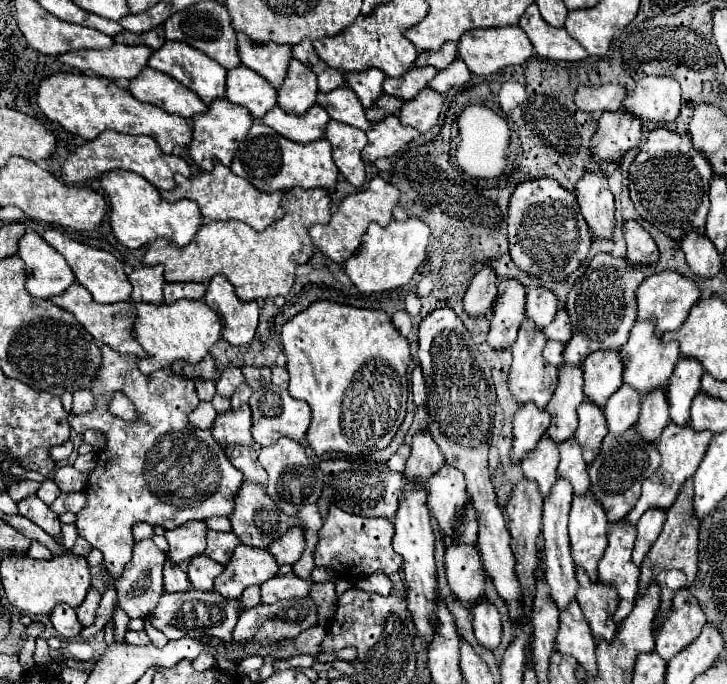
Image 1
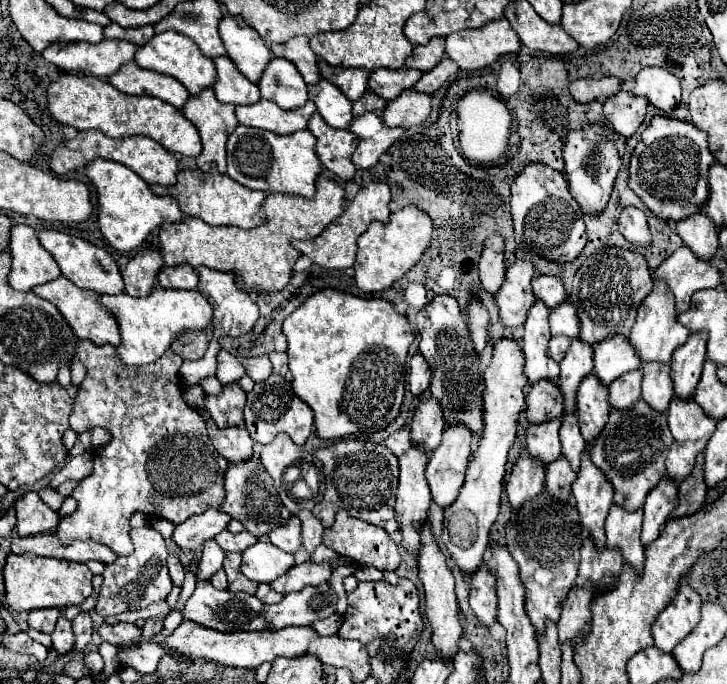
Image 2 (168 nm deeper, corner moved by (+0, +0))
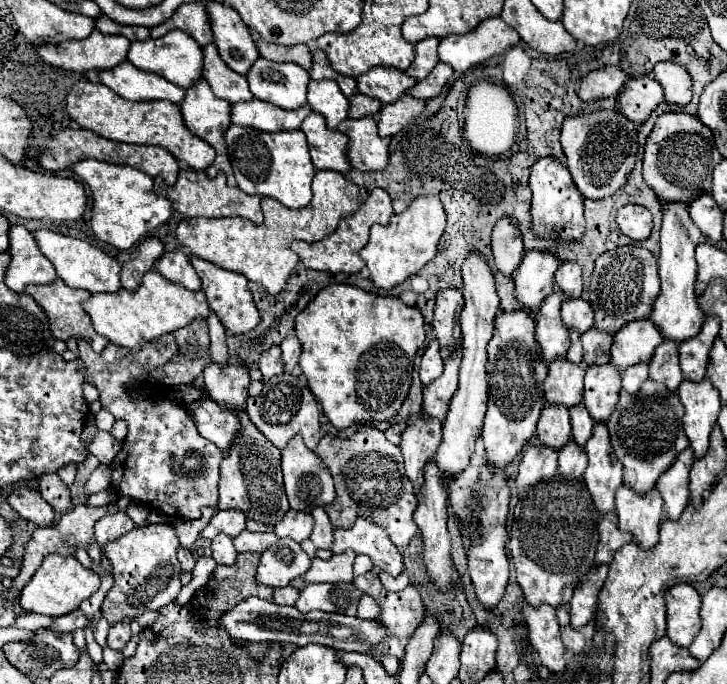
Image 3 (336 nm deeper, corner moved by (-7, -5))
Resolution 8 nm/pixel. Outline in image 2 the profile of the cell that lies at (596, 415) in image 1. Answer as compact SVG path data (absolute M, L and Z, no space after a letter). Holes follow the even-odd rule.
M589 374L583 378L579 392L577 392L577 418L581 426L581 436L587 444L593 444L593 440L603 430L603 424L609 416L609 402L607 402L607 388L599 384L599 380Z

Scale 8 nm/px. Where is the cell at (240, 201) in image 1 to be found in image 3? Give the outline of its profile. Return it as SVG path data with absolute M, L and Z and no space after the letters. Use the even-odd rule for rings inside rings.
M184 169L184 171L180 171L178 181L174 183L174 187L170 187L170 191L168 191L168 185L164 183L164 179L156 177L154 191L162 193L162 195L168 193L172 207L176 211L180 211L184 217L244 217L244 219L250 219L254 223L262 223L262 211L258 207L260 197L250 197L250 195L242 193L238 187L228 187L226 176L223 173L210 179L202 171Z

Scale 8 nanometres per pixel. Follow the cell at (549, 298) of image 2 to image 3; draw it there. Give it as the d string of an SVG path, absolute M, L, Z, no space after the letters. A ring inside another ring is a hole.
M566 261L556 271L556 287L564 291L566 297L576 299L582 295L582 267L574 261Z

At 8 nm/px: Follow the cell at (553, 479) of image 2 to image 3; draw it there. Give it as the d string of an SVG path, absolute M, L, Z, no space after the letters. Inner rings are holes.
M570 441L570 445L566 445L566 449L558 451L558 471L562 475L568 477L580 477L584 473L588 465L586 453L580 445L574 445L574 441Z

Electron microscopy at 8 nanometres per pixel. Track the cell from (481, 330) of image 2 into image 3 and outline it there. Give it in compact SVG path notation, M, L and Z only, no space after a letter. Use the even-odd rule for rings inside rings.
M470 251L468 257L462 263L462 279L464 279L464 309L460 313L460 325L462 325L462 365L460 365L460 383L458 389L450 401L448 415L442 423L442 443L438 447L438 453L434 461L438 467L448 473L446 483L450 475L456 475L468 467L470 455L474 453L474 443L482 433L482 423L486 415L486 401L488 401L488 383L486 383L486 345L494 331L494 317L500 309L500 299L496 293L496 281L492 275L492 269L482 259L478 251Z

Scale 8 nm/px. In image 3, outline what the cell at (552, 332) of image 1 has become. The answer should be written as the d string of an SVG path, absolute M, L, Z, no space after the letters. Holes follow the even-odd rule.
M582 297L566 299L562 303L562 321L566 323L566 327L584 333L590 327L594 327L594 311L590 309L590 303L584 301Z

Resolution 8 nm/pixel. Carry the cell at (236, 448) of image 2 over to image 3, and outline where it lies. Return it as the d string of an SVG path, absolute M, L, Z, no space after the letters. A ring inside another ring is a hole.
M192 401L188 405L188 413L202 437L216 443L222 451L232 445L234 435L240 429L238 417L234 413L226 413L226 409L218 409L214 401Z

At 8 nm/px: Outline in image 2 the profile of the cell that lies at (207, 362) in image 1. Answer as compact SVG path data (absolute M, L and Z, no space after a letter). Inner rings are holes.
M187 332L183 336L179 336L173 344L173 350L183 358L183 360L199 360L203 358L205 350L207 350L207 336L205 332Z

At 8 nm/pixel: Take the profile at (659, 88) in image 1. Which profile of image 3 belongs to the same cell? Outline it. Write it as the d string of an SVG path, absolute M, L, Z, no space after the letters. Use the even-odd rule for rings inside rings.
M662 61L652 71L654 79L664 87L668 103L688 105L692 99L692 79L684 65L674 61Z

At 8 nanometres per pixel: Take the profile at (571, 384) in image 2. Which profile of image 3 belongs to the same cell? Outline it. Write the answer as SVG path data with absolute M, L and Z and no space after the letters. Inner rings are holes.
M588 329L586 333L580 335L582 345L584 345L584 359L580 367L588 369L590 365L604 365L610 361L610 345L614 337L610 333L602 333L600 329Z

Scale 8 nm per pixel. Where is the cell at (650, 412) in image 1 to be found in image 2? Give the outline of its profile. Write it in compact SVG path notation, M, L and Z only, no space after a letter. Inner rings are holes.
M643 364L643 400L655 412L667 412L673 398L673 382L669 376L669 366Z

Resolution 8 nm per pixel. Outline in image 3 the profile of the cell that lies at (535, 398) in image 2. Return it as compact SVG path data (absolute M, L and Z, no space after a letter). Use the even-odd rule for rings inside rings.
M558 357L554 365L548 365L548 379L544 383L544 393L548 403L560 403L566 407L574 407L582 401L584 393L584 369L578 365L570 365L564 357Z

